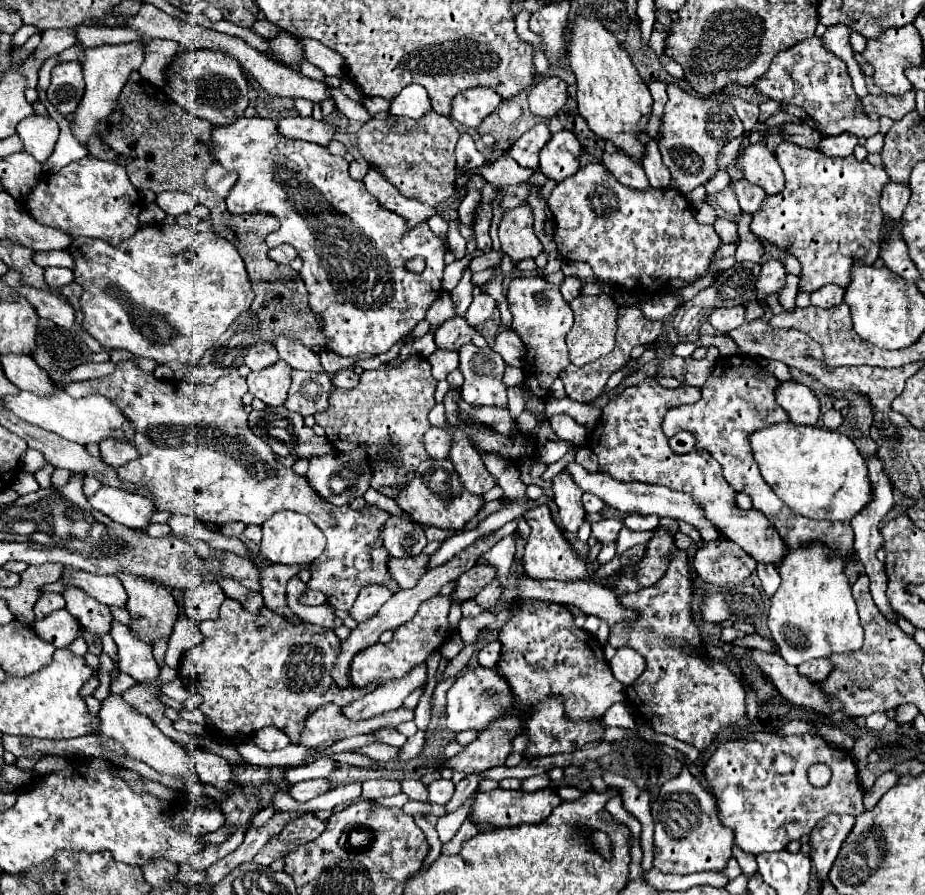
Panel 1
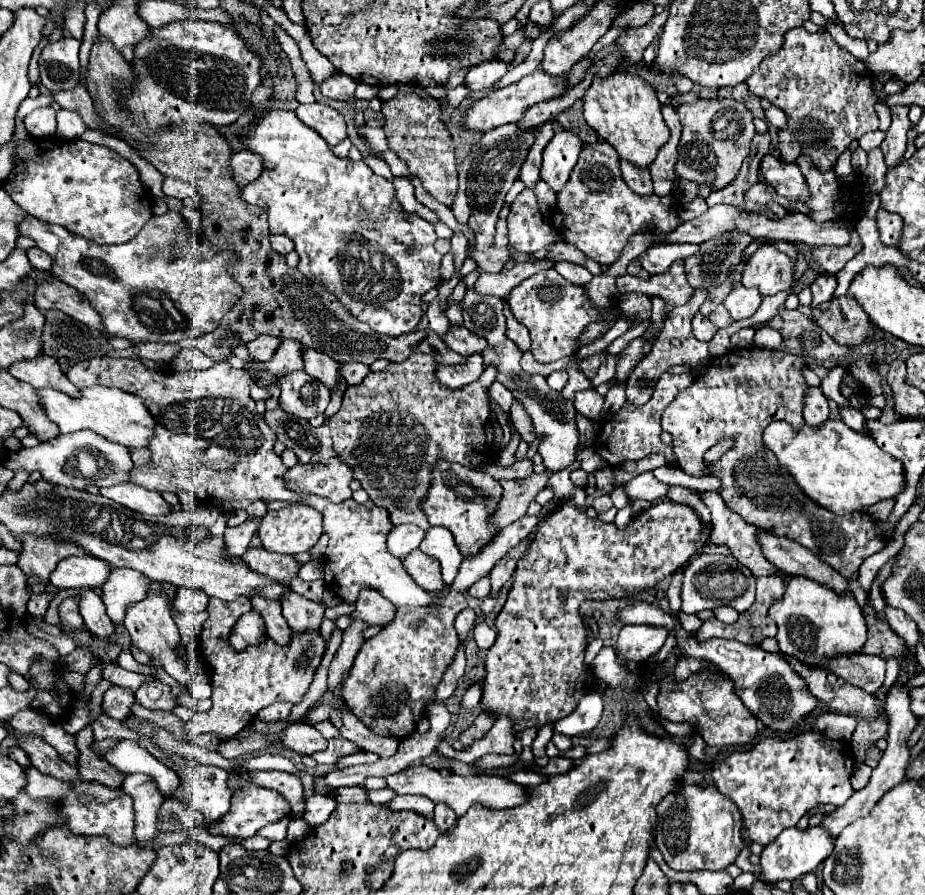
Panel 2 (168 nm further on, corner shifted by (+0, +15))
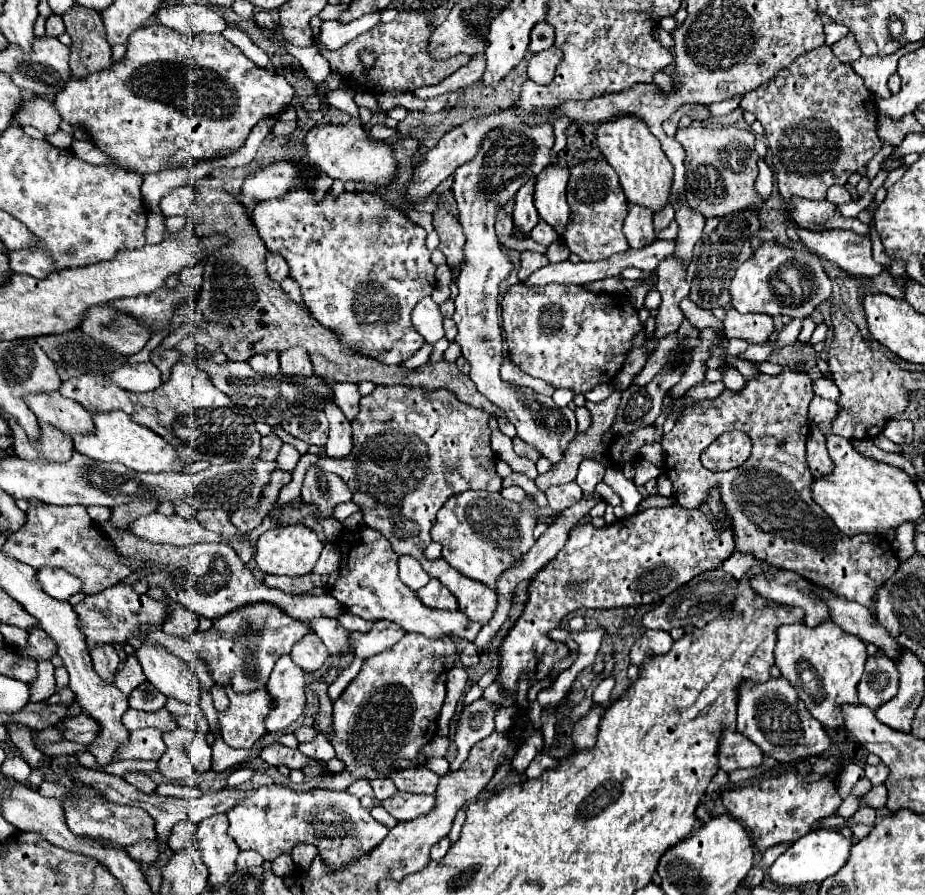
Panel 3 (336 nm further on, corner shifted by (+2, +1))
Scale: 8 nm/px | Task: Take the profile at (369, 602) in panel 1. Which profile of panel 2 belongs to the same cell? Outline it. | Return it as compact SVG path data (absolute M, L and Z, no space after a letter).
M364 588L362 594L356 600L356 610L352 612L354 618L360 618L368 624L388 624L394 618L394 604L390 604L390 600L386 600L378 590L374 588Z

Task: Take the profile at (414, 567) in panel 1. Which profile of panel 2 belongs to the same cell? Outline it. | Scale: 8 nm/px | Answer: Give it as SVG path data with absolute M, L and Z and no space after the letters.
M414 550L414 552L410 552L410 556L404 556L402 564L420 588L434 590L434 592L448 590L448 586L442 582L442 576L440 576L440 562L428 554L424 554L422 550Z

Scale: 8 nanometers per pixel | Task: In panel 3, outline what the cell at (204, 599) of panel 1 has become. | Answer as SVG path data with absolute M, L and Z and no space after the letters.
M176 606L172 610L172 616L164 622L162 630L166 634L172 634L172 636L182 636L182 638L188 638L190 634L194 634L198 630L198 616L194 612L190 612L186 606Z

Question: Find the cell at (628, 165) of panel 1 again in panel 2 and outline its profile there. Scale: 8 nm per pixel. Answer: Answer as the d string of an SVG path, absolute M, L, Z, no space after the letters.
M620 160L620 170L622 170L622 178L624 182L638 194L652 194L652 178L648 168L640 168L634 166L628 160Z

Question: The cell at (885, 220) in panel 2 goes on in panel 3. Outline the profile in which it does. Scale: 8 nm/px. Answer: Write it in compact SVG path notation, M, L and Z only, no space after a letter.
M796 198L796 208L792 208L792 218L796 218L796 224L806 230L852 230L858 234L868 234L868 226L862 224L858 218L844 218L838 208L824 200L824 202L800 202Z

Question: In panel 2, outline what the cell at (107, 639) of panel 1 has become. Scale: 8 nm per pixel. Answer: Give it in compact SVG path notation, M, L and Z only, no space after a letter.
M129 650L121 651L117 658L117 664L125 670L144 674L145 676L152 676L152 678L157 679L154 667L152 665L146 666L137 663L132 657L131 652Z

